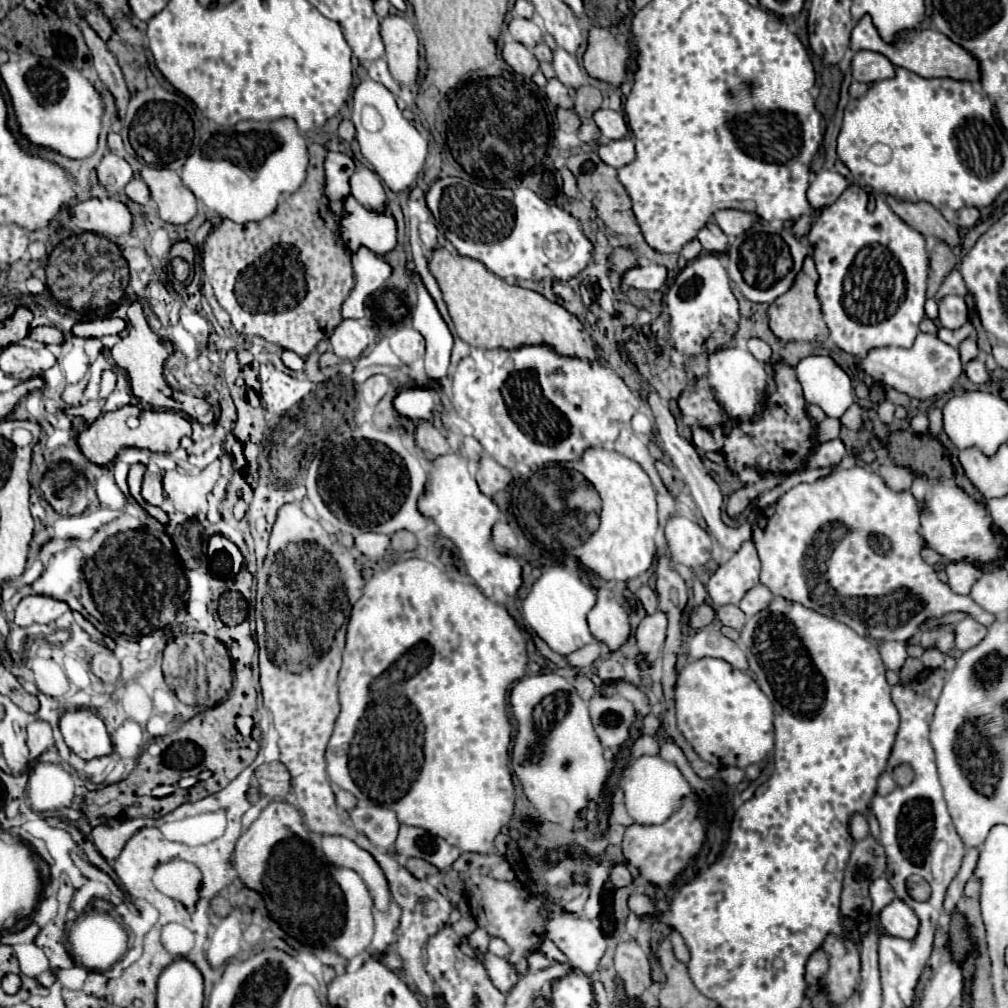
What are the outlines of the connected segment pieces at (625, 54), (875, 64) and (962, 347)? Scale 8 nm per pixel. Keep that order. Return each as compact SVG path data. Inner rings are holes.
M607 28L589 30L589 46L585 52L585 68L593 78L621 86L629 70L631 52L625 44L619 44L617 38Z
M861 50L853 58L853 78L857 82L875 84L879 80L893 78L893 74L895 74L895 66L879 52Z
M969 336L959 344L959 354L961 354L961 362L967 364L971 360L975 360L979 356L979 346L977 346L977 338Z

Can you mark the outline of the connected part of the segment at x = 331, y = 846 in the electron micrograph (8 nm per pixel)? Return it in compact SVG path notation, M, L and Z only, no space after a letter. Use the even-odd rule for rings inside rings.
M323 836L321 848L331 864L349 868L363 878L363 882L367 884L367 888L373 896L373 902L379 910L389 908L389 904L391 904L389 884L385 880L385 874L379 868L379 864L373 860L373 856L369 852L361 850L355 842L351 842L345 836Z

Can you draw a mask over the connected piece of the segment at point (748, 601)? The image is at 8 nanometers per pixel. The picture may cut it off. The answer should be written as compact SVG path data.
M757 584L757 586L753 586L753 590L749 590L749 592L743 596L743 600L739 602L739 608L741 608L747 616L753 616L753 614L757 614L759 610L763 610L765 606L769 606L771 598L773 598L771 590L769 590L765 584Z

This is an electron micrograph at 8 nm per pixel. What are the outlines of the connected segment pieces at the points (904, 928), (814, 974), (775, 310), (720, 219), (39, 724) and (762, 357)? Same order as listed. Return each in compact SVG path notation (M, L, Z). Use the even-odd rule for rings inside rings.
M895 898L879 912L879 922L891 936L905 940L913 940L917 936L917 914L913 914L913 908L901 902L899 898Z
M819 948L819 950L813 952L813 956L809 958L807 972L805 972L807 984L817 984L817 982L821 982L821 978L825 976L825 970L827 970L827 956L825 956L825 952Z
M811 256L805 258L803 270L797 274L795 284L789 292L779 296L771 306L769 306L769 326L779 336L781 340L807 340L807 342L825 342L827 340L827 326L823 320L823 310L821 302L817 298L817 282L819 274L815 270L815 262Z
M717 210L717 214L713 214L713 218L727 236L739 236L753 224L753 216L745 214L741 210Z
M33 720L31 724L27 724L27 742L29 742L29 750L31 750L31 758L35 760L39 752L45 750L45 740L49 742L47 746L53 746L53 732L51 726L45 720ZM31 740L35 742L31 746Z
M757 338L749 340L749 352L751 352L761 364L765 364L765 366L771 364L771 348L769 348L763 340L757 340Z

